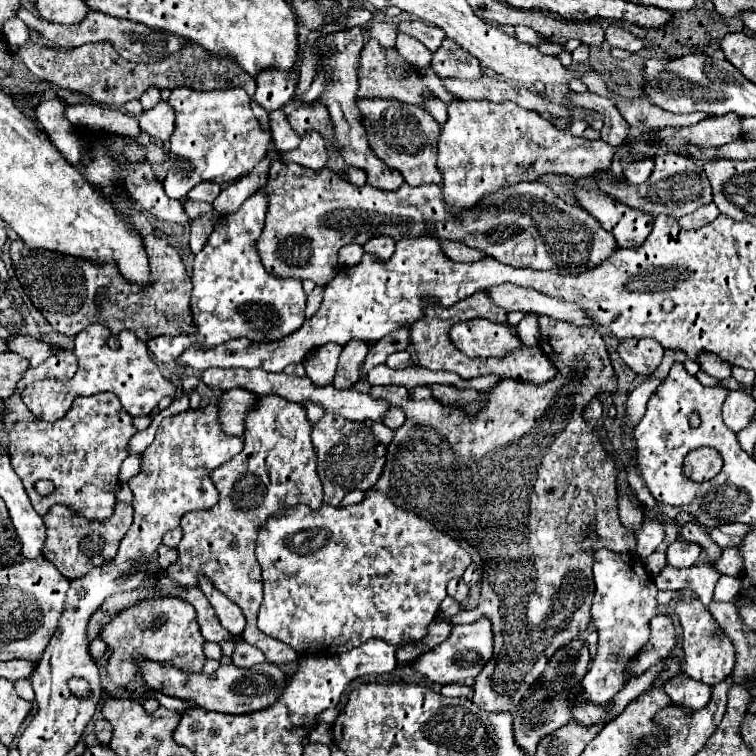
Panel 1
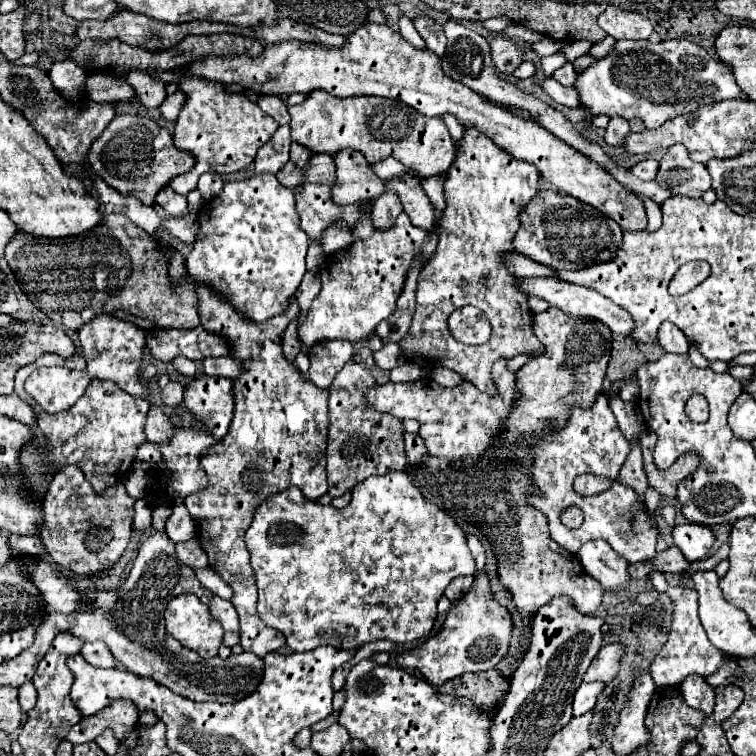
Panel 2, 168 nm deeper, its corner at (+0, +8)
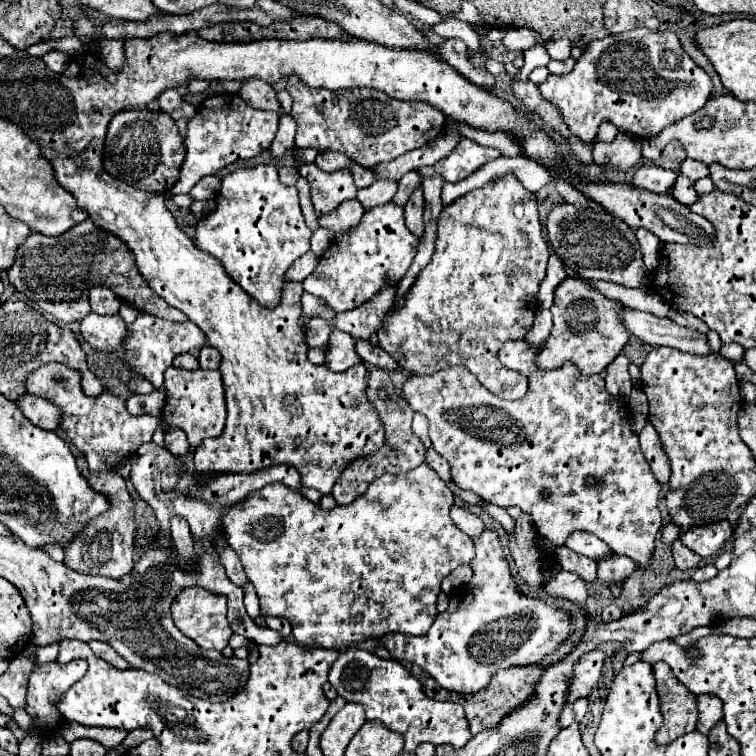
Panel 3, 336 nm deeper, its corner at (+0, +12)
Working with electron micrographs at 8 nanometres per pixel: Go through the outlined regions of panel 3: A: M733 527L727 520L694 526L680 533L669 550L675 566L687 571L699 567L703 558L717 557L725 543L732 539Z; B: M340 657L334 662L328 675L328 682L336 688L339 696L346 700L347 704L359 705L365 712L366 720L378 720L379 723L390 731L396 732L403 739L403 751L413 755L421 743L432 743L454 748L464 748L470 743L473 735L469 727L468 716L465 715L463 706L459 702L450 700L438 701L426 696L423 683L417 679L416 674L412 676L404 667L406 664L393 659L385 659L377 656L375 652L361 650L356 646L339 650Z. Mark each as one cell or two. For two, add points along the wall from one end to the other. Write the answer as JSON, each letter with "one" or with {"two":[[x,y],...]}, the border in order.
{"A":{"two":[[678,539],[691,549],[702,559]]},"B":"one"}

